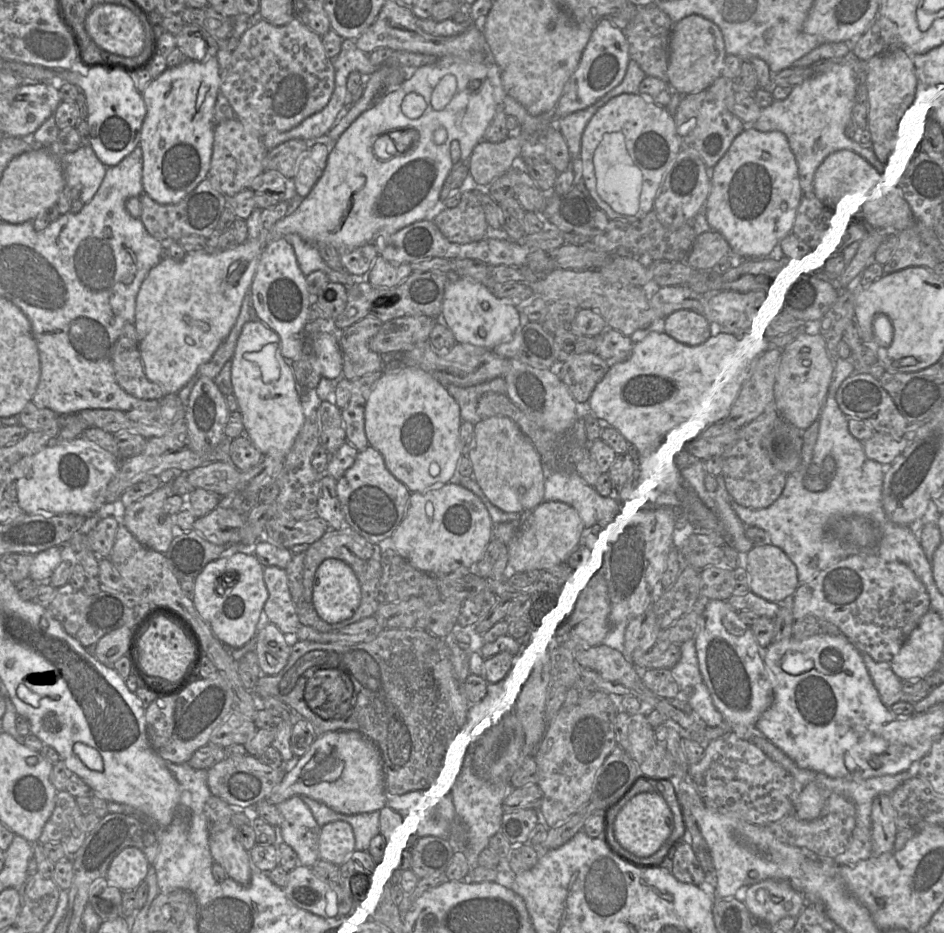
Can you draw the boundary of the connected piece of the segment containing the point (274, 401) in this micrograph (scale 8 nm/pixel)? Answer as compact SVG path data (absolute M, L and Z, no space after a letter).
M249 320L243 326L231 360L233 395L243 418L244 435L263 455L286 457L304 424L305 416L301 391L291 366L281 354L278 334L260 320Z

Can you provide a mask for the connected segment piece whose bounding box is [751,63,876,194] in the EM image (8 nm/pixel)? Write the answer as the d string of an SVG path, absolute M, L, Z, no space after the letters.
M834 64L828 71L814 75L792 88L789 96L761 109L758 120L751 126L760 132L779 131L788 139L795 156L800 185L803 193L814 188L814 177L823 161L839 150L852 150L864 157L874 166L871 156L872 147L867 147L850 139L846 127L852 120L852 109L855 104L857 80L853 69L848 64Z

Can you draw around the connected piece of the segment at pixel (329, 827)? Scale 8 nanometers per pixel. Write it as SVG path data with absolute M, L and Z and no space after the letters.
M335 821L322 827L319 838L320 860L341 866L355 850L355 834L350 824Z

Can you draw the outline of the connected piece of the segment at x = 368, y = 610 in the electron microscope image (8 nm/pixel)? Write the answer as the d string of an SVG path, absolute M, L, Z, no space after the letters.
M350 527L342 530L329 529L319 540L310 544L305 551L303 568L303 597L306 602L312 602L314 577L319 565L326 559L338 559L349 565L355 573L361 588L361 601L353 616L344 621L328 624L316 613L312 628L320 632L338 630L350 624L359 622L375 615L380 603L378 601L378 586L382 576L381 551L378 544L373 544Z

